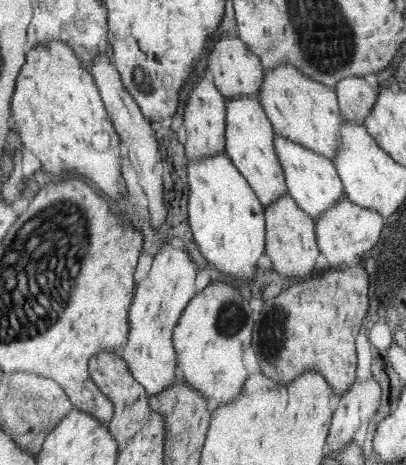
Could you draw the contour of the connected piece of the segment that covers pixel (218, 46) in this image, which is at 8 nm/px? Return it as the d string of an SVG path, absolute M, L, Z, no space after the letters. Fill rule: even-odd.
M236 29L220 36L218 42L213 44L207 62L209 73L226 98L252 95L259 100L259 92L264 82L266 69L261 58L254 54L252 49L249 49L249 46L239 37Z

